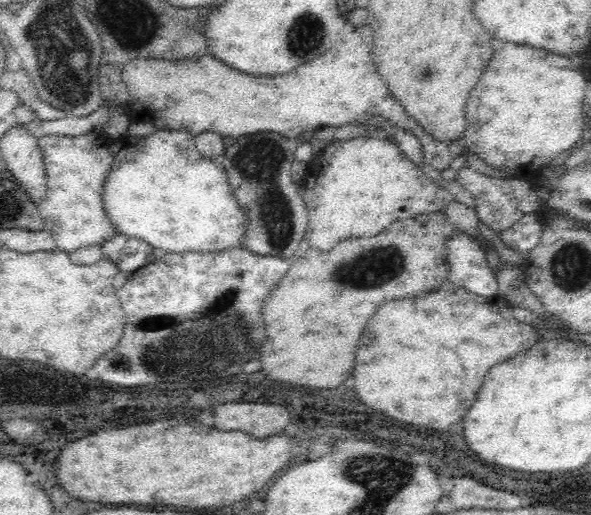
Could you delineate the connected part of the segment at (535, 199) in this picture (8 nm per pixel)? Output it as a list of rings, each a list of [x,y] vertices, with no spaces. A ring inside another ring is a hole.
[[[463,166],[456,170],[454,181],[461,183],[476,198],[476,213],[480,223],[483,223],[499,237],[501,233],[511,228],[523,215],[541,212],[542,199],[534,188],[534,182],[520,177],[494,178],[480,174],[470,166]]]

